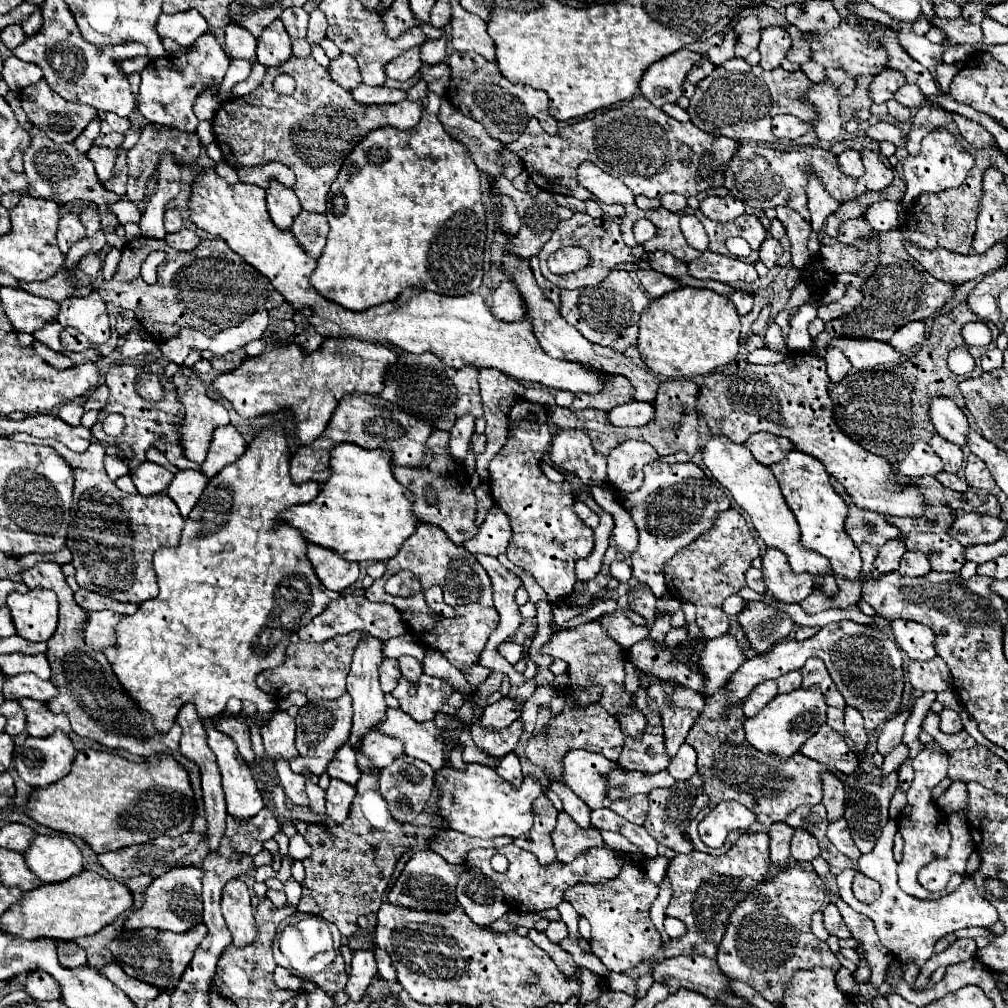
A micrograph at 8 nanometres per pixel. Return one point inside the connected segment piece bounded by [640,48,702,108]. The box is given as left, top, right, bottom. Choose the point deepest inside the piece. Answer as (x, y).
(663, 80)

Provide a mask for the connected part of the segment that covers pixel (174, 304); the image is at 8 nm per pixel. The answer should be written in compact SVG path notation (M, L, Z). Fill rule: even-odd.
M146 236L126 242L118 270L110 282L102 282L100 296L106 302L110 320L109 340L112 340L112 346L116 348L117 340L112 338L119 336L115 318L124 308L138 314L138 322L144 326L144 330L162 342L176 336L182 326L212 336L230 326L238 326L258 310L274 310L284 302L274 286L256 268L236 256L220 238L202 240L192 252L170 250L164 240L154 240ZM152 250L166 252L166 260L158 266L158 282L154 286L148 286L140 276L140 264Z

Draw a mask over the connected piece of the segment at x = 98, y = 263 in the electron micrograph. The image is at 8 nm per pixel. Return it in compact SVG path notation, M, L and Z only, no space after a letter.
M88 254L88 256L84 256L84 258L80 260L78 266L82 268L82 272L84 272L86 276L94 278L94 276L98 276L98 272L100 272L100 268L102 268L102 260L98 258L98 254Z

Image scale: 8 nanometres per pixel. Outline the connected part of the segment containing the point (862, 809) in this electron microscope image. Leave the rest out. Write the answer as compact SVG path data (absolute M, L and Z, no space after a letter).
M892 772L888 778L876 784L858 782L854 788L846 788L846 822L862 854L868 854L884 824L888 822L888 804L896 792L898 774Z

